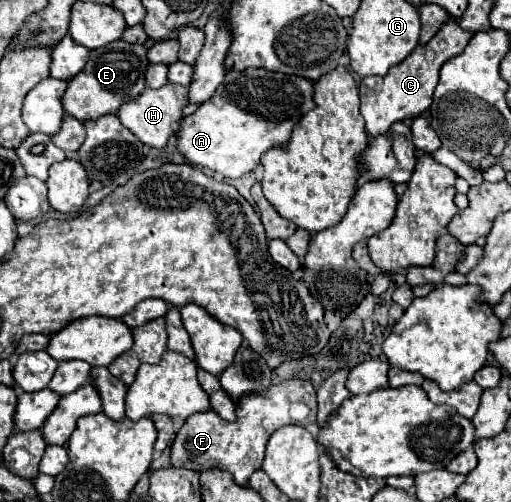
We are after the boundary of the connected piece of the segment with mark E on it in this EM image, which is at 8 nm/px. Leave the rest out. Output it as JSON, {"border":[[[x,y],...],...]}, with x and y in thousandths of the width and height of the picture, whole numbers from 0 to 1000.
{"border":[[[239,78],[176,102],[176,122],[168,125],[164,141],[157,141],[133,165],[133,181],[121,193],[125,221],[160,245],[196,237],[211,225],[227,225],[243,205],[250,205],[286,177],[282,141],[294,129],[286,106],[290,98],[282,90],[247,86]]]}

